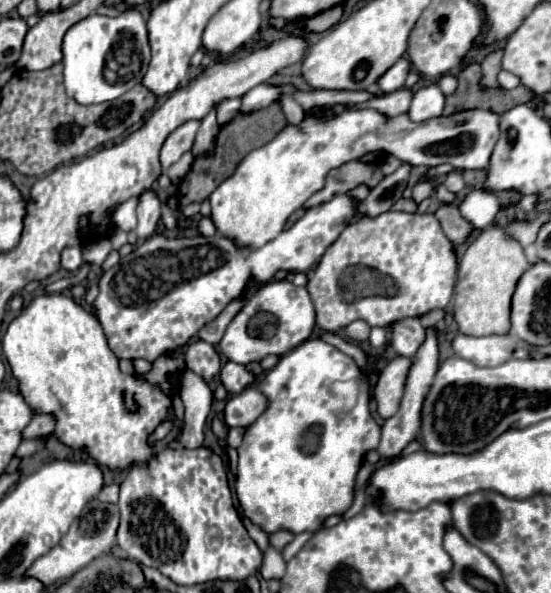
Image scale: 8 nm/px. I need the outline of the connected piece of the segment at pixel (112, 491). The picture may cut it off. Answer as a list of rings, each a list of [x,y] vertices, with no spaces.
[[[112,484],[104,486],[101,492],[99,493],[98,498],[102,502],[117,503],[119,498],[119,485]]]

